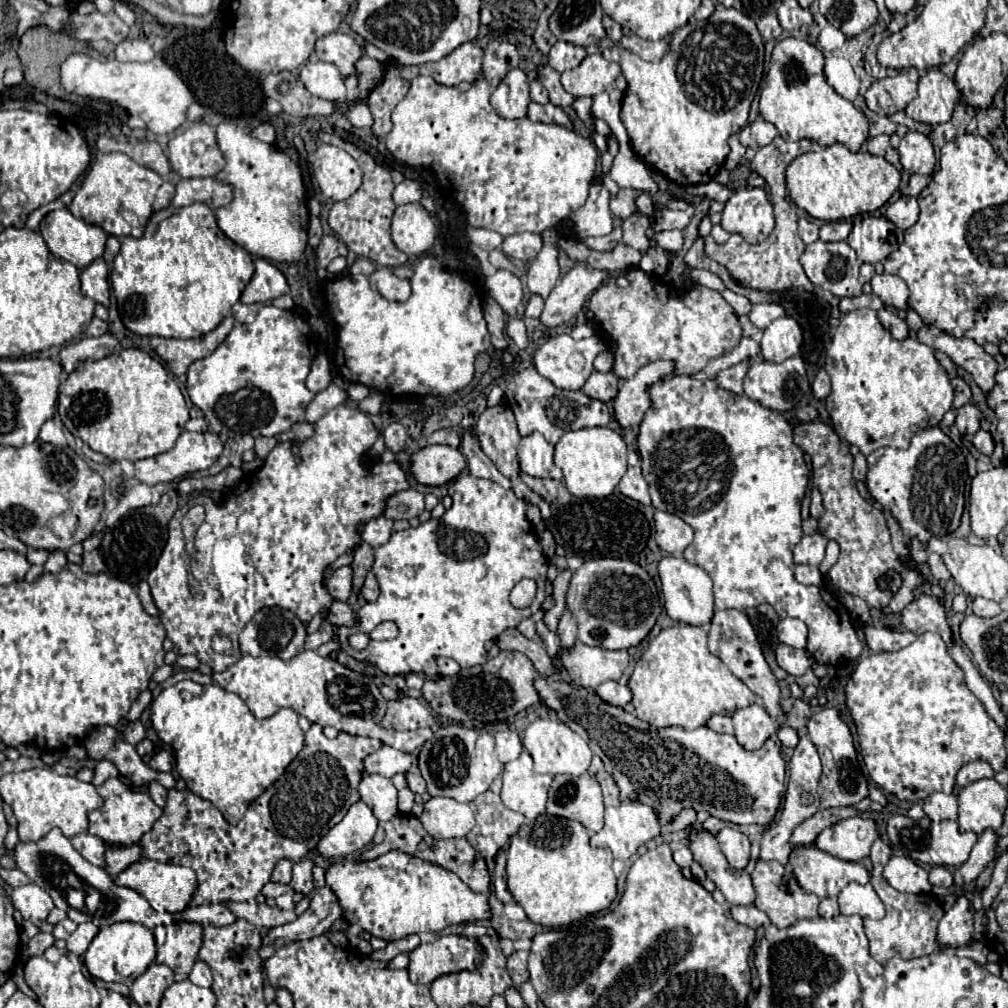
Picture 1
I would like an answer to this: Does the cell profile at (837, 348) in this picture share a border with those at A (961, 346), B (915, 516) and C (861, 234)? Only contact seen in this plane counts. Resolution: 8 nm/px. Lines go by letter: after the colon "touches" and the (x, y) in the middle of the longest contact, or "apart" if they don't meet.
A: touches (924, 343)
B: touches (909, 443)
C: apart

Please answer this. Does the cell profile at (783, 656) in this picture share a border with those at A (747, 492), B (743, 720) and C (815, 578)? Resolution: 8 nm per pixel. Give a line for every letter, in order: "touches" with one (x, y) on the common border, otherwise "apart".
A: touches (811, 654)
B: apart
C: apart

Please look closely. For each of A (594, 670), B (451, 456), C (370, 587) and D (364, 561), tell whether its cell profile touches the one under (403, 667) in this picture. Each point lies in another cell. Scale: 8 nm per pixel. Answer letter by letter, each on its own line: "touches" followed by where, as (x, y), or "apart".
A: apart
B: touches (455, 477)
C: touches (378, 594)
D: touches (373, 559)

